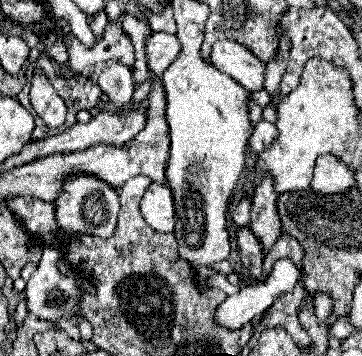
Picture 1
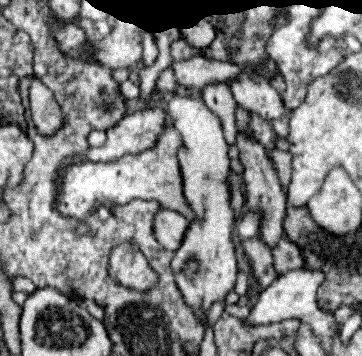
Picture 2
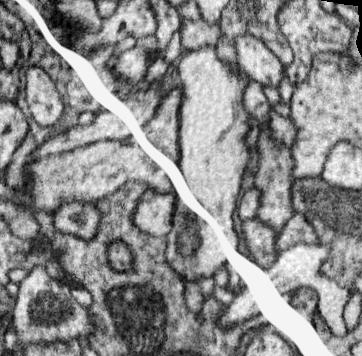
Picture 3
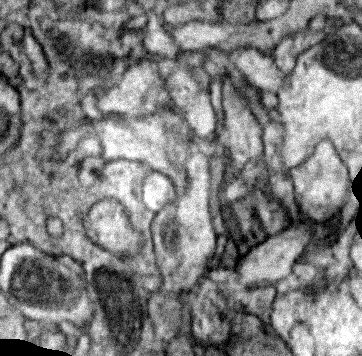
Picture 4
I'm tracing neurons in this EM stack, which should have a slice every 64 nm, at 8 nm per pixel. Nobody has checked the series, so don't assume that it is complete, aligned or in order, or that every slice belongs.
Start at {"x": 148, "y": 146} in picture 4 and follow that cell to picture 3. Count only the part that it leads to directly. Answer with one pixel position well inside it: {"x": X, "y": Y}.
{"x": 98, "y": 170}

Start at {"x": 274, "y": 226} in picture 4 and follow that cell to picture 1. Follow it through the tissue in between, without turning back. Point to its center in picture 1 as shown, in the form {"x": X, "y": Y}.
{"x": 287, "y": 247}

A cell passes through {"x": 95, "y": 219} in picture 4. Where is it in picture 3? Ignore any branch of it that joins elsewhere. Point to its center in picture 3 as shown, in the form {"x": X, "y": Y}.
{"x": 120, "y": 257}

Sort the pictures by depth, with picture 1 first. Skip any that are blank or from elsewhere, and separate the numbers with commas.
1, 3, 2, 4

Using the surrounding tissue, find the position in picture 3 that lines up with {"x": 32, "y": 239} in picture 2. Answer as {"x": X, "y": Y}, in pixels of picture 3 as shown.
{"x": 21, "y": 227}

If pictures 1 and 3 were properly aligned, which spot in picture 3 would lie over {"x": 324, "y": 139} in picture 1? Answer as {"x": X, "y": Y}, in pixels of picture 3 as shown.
{"x": 334, "y": 131}

